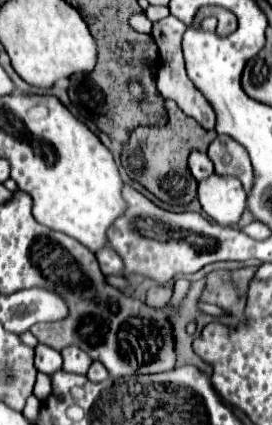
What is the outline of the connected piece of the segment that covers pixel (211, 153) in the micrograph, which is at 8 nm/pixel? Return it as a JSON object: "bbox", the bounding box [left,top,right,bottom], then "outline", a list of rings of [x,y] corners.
{"bbox":[208,135,254,193],"outline":[[[220,135],[208,147],[208,157],[216,167],[218,175],[234,175],[242,181],[244,189],[250,193],[254,187],[254,169],[250,165],[248,153],[228,135]]]}

